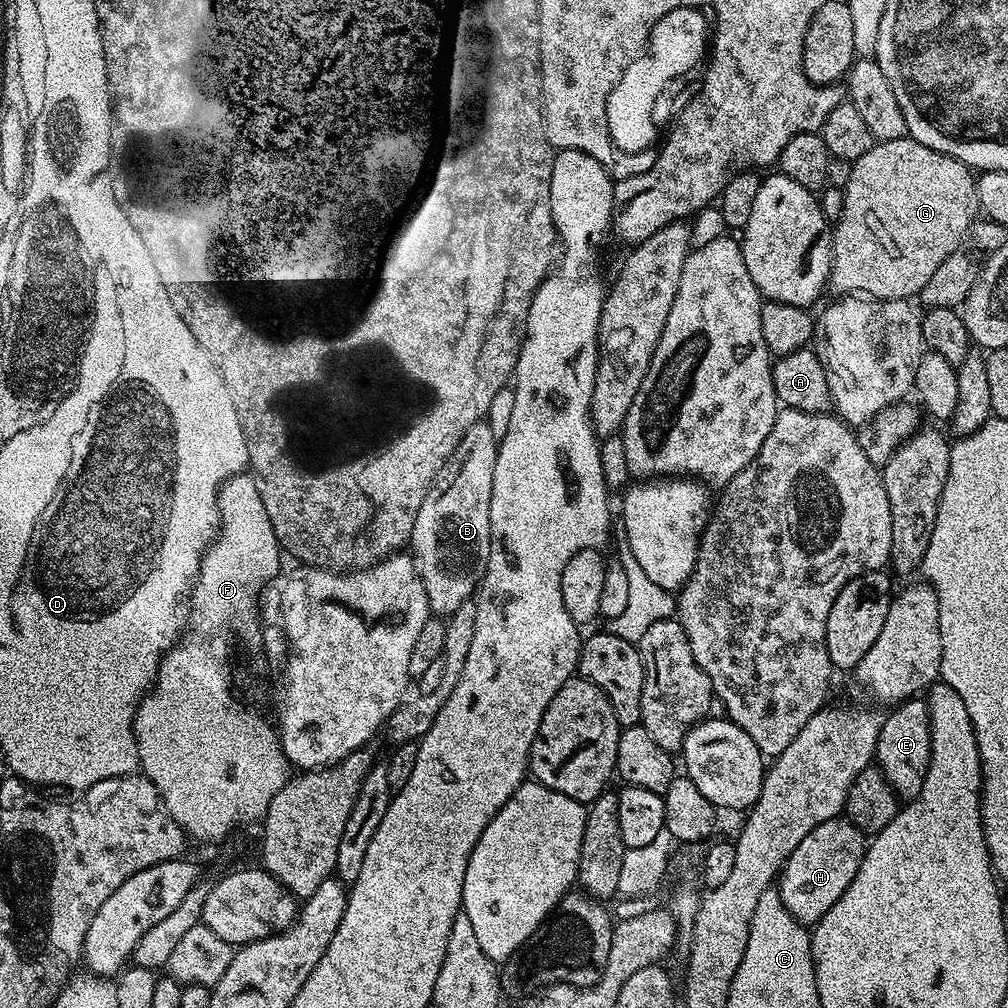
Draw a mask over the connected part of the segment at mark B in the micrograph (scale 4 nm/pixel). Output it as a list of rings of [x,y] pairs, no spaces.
[[[477,422],[468,427],[464,432],[464,437],[445,462],[440,475],[436,477],[435,487],[429,491],[418,510],[410,548],[413,548],[411,551],[418,561],[418,571],[420,579],[424,581],[424,589],[428,591],[428,607],[437,617],[447,618],[454,610],[458,610],[458,606],[462,606],[462,602],[473,599],[476,589],[484,579],[484,571],[492,549],[490,494],[494,486],[497,447],[498,438],[491,432],[488,423]]]

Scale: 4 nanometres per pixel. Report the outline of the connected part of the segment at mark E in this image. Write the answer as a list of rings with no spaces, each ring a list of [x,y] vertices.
[[[920,698],[897,703],[889,712],[892,713],[884,716],[884,725],[878,734],[874,760],[897,797],[907,802],[918,795],[922,782],[926,782],[926,770],[930,766],[930,714],[927,703]]]

